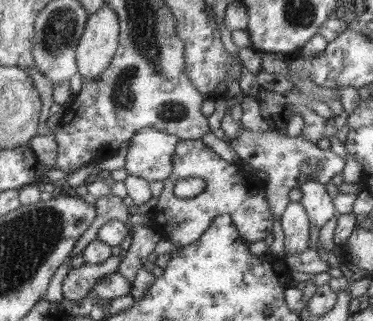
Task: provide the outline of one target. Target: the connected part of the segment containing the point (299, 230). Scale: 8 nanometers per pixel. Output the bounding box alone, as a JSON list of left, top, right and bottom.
[281,201,310,256]

